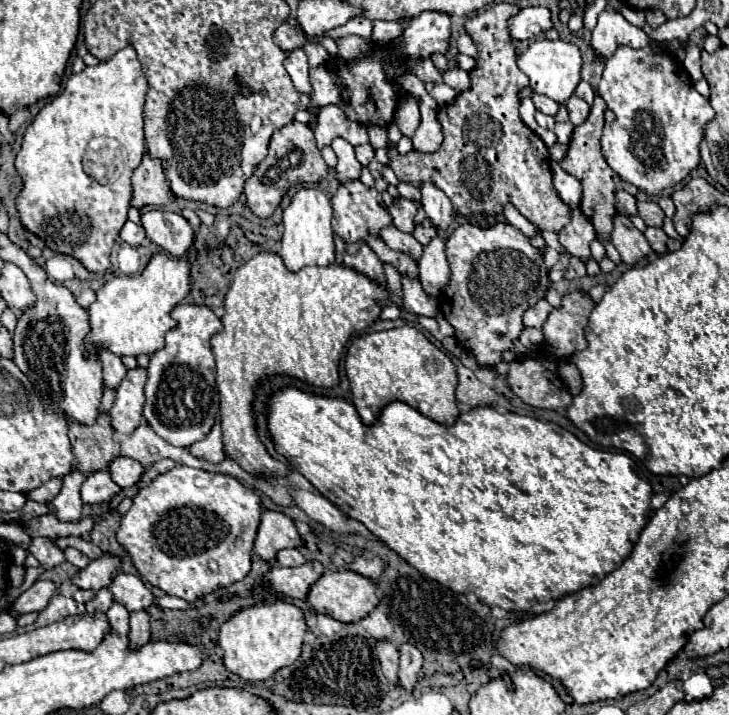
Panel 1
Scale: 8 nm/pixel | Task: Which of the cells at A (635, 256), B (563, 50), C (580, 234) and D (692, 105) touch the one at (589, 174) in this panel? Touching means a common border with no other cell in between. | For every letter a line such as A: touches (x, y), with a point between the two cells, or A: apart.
A: touches (612, 226)
B: apart
C: touches (589, 221)
D: touches (611, 167)

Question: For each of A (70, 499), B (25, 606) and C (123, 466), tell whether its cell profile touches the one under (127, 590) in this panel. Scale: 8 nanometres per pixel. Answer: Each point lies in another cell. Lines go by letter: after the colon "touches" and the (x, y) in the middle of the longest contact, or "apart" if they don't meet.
A: apart
B: apart
C: apart

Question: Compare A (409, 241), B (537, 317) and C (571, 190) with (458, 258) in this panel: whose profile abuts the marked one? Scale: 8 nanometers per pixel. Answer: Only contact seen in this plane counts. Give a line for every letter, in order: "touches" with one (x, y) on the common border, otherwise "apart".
A: apart
B: touches (527, 309)
C: apart

